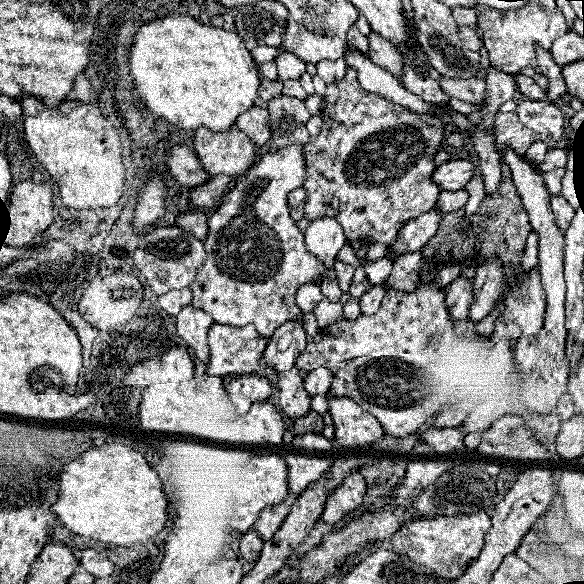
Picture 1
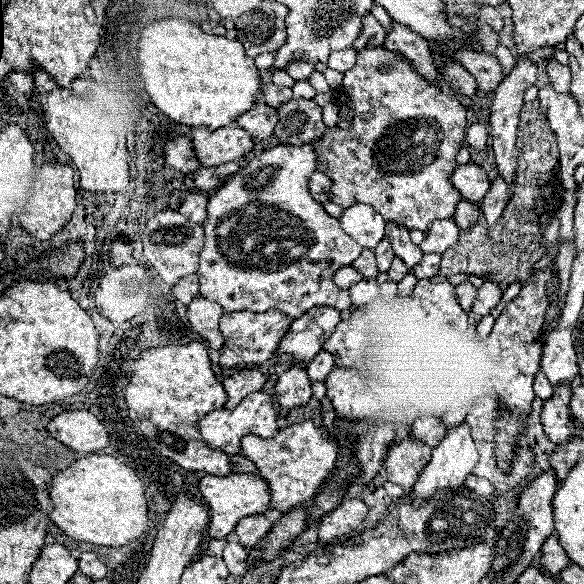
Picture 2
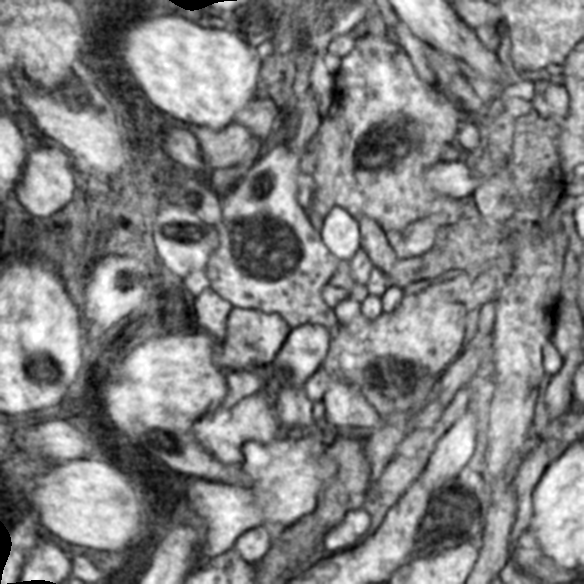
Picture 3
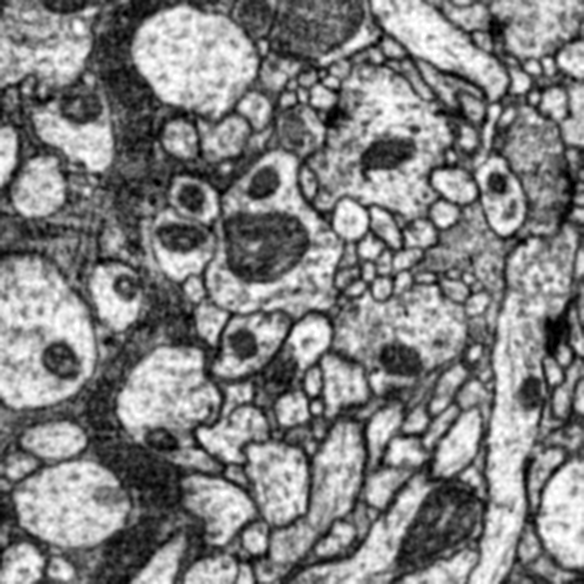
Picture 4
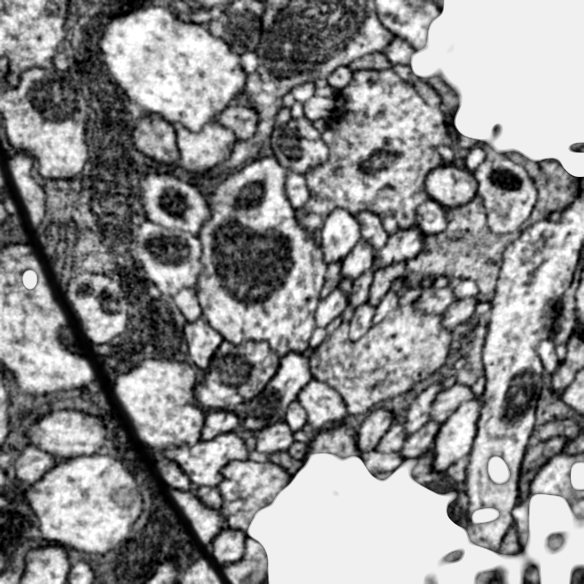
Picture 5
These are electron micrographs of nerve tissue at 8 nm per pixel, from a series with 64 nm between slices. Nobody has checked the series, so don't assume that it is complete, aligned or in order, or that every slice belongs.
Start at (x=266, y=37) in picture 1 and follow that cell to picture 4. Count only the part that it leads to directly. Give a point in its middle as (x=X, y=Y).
(x=255, y=12)

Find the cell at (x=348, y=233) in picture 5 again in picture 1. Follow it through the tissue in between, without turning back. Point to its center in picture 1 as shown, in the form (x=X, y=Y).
(x=325, y=238)

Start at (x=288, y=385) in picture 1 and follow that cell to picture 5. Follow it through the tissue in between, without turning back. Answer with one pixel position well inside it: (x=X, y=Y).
(x=274, y=439)

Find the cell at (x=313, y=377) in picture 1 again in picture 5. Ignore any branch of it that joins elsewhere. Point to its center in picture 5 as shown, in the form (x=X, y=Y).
(x=297, y=418)

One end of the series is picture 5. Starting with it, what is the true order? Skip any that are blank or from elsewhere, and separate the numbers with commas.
5, 4, 3, 2, 1

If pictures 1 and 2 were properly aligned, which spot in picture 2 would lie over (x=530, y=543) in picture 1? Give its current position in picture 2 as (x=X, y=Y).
(x=533, y=571)

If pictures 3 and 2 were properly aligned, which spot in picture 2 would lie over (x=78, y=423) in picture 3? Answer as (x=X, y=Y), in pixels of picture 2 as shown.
(x=91, y=415)

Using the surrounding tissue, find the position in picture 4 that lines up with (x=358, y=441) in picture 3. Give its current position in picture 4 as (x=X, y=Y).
(x=352, y=436)

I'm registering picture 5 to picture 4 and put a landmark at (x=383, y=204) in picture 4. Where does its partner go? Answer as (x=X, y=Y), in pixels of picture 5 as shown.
(x=378, y=212)

